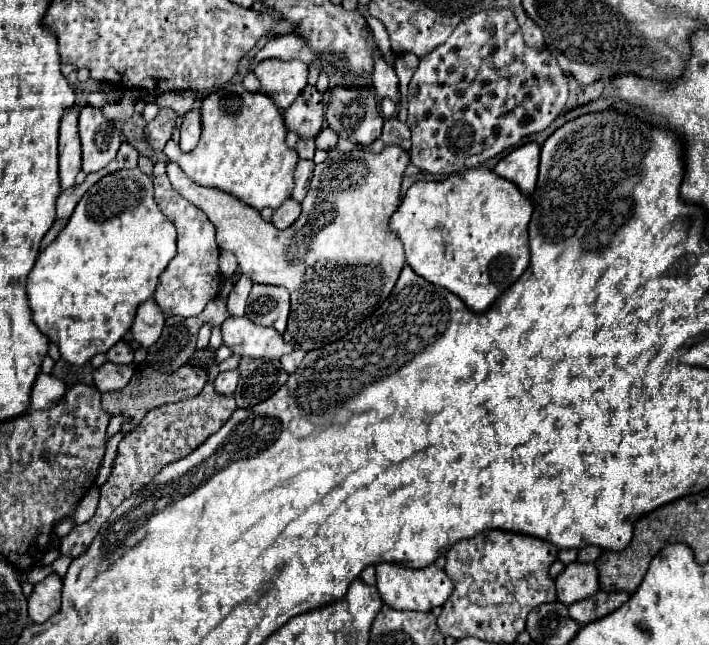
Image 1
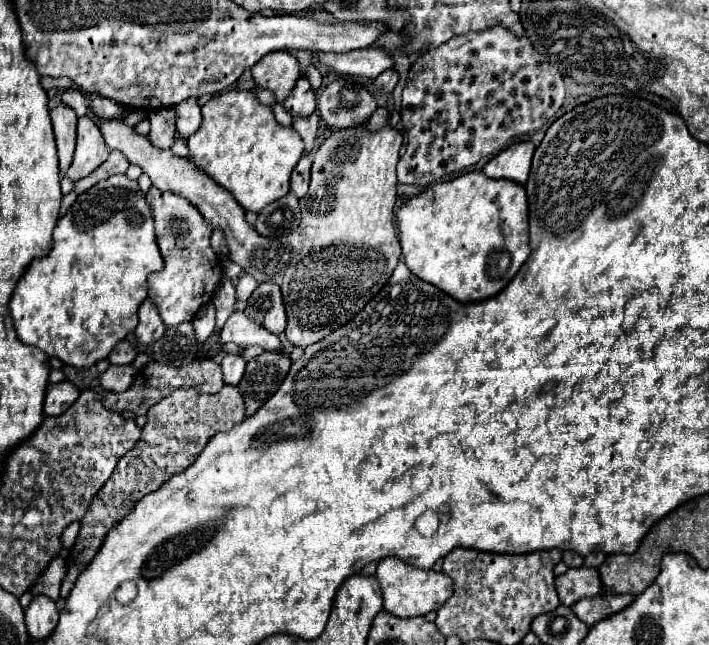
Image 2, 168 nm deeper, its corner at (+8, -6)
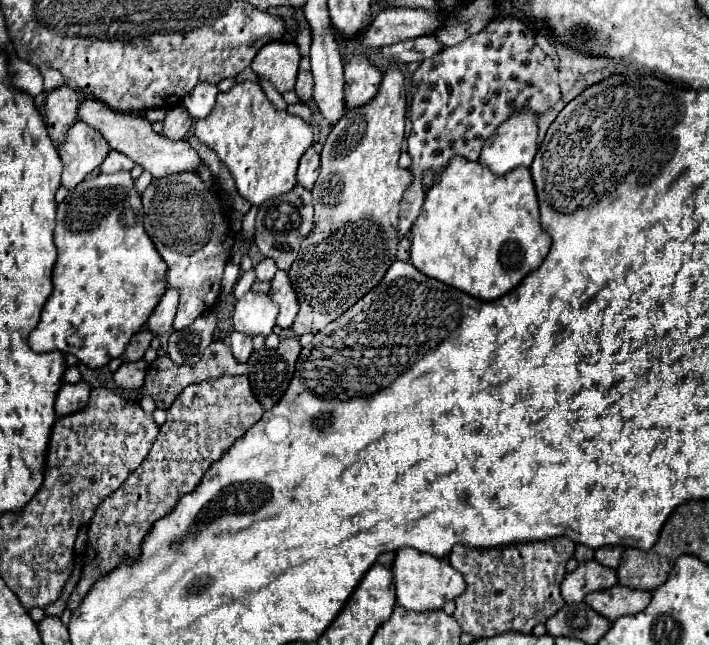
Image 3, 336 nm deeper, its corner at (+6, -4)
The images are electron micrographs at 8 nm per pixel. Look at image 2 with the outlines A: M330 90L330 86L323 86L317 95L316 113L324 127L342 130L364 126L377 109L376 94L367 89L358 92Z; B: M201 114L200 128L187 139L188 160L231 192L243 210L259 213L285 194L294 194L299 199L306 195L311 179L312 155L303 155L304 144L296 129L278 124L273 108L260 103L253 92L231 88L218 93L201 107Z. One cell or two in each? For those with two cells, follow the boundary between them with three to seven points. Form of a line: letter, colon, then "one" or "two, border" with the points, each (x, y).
A: one
B: two, border (302, 154), (290, 172), (288, 180), (289, 192)

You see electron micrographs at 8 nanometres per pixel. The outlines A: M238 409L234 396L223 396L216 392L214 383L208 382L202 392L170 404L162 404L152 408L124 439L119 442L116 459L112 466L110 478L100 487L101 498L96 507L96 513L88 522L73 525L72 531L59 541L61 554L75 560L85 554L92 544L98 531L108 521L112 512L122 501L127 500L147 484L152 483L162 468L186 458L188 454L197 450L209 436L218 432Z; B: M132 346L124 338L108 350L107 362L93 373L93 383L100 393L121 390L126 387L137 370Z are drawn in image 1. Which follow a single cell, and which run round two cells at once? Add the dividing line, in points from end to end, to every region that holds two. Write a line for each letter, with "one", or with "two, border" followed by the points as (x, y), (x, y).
A: one
B: two, border (107, 361), (121, 364), (133, 363)

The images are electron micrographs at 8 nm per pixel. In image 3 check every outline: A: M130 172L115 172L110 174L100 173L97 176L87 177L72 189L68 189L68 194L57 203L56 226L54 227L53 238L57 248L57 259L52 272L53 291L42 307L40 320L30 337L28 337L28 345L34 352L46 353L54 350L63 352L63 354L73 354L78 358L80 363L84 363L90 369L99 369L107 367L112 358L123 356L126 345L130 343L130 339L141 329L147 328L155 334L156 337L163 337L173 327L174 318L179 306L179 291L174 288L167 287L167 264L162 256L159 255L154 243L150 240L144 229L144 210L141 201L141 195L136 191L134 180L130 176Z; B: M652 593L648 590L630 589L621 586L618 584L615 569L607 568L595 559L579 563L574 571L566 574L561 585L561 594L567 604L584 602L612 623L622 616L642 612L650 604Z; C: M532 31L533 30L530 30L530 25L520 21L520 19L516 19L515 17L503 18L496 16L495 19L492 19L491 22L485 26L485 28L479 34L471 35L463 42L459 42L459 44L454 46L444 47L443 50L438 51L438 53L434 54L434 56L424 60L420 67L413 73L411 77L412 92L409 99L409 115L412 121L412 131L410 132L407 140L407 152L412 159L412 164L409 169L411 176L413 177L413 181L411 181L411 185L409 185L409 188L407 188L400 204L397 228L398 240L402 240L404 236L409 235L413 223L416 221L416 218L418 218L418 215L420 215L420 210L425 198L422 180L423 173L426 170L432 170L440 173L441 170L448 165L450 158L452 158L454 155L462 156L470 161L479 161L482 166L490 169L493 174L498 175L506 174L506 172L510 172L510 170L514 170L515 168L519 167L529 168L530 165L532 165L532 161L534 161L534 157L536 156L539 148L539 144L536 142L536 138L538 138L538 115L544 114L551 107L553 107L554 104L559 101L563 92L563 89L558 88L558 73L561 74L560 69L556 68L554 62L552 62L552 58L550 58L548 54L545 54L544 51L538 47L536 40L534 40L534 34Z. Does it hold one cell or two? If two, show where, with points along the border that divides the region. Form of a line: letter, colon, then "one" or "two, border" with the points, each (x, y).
A: two, border (167, 287), (149, 315), (146, 327)
B: two, border (617, 584), (592, 591), (583, 598), (583, 601)
C: two, border (537, 115), (528, 109), (515, 110), (483, 143), (479, 151), (479, 160)

